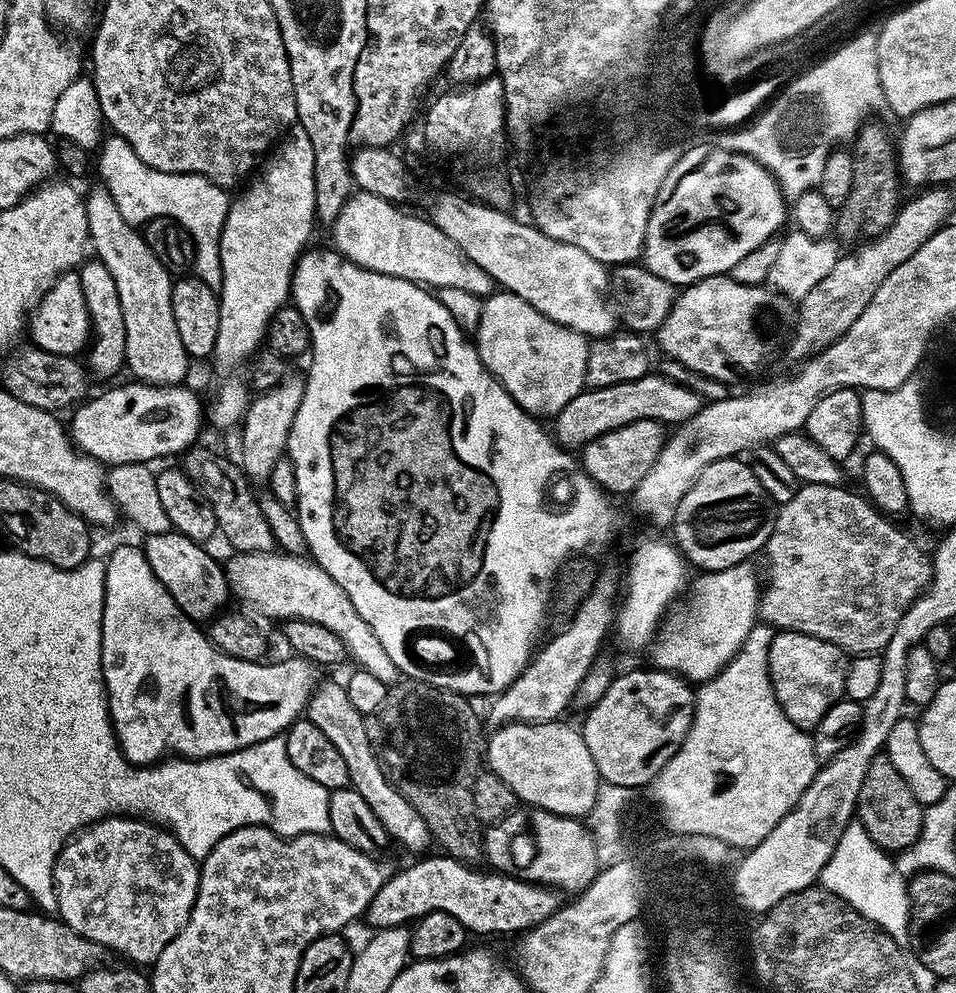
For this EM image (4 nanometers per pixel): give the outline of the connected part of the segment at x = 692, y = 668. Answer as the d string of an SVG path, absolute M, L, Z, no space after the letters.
M751 563L735 564L721 572L704 572L696 581L691 581L687 593L688 605L677 616L665 615L651 645L651 663L663 672L672 672L689 682L703 682L717 676L734 658L736 651L746 642L750 630L758 623L760 610L761 581L756 581L756 572Z

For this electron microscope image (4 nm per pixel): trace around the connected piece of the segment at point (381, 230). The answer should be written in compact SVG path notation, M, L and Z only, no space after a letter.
M353 191L342 206L336 221L330 225L332 240L336 243L333 244L335 251L359 268L365 268L383 276L397 276L403 280L411 280L413 284L431 286L436 290L442 287L458 287L481 298L487 297L493 291L492 277L486 274L486 270L470 262L470 258L466 258L464 251L454 242L450 242L450 238L446 238L446 234L442 234L438 226L434 226L431 220L423 215L411 216L400 208L403 207L397 206L387 198L378 198L369 192Z

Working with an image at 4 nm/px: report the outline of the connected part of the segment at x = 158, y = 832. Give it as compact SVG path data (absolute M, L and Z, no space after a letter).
M121 814L105 816L73 836L58 854L52 880L200 880L200 866L167 828Z

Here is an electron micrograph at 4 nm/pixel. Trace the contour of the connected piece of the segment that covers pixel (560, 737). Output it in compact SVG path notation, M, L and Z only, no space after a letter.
M551 720L545 724L510 724L499 725L496 733L486 740L486 764L491 772L510 786L517 801L534 808L545 808L559 816L584 818L594 806L596 792L602 783L599 772L586 750L584 733L579 727L571 728L560 720Z

